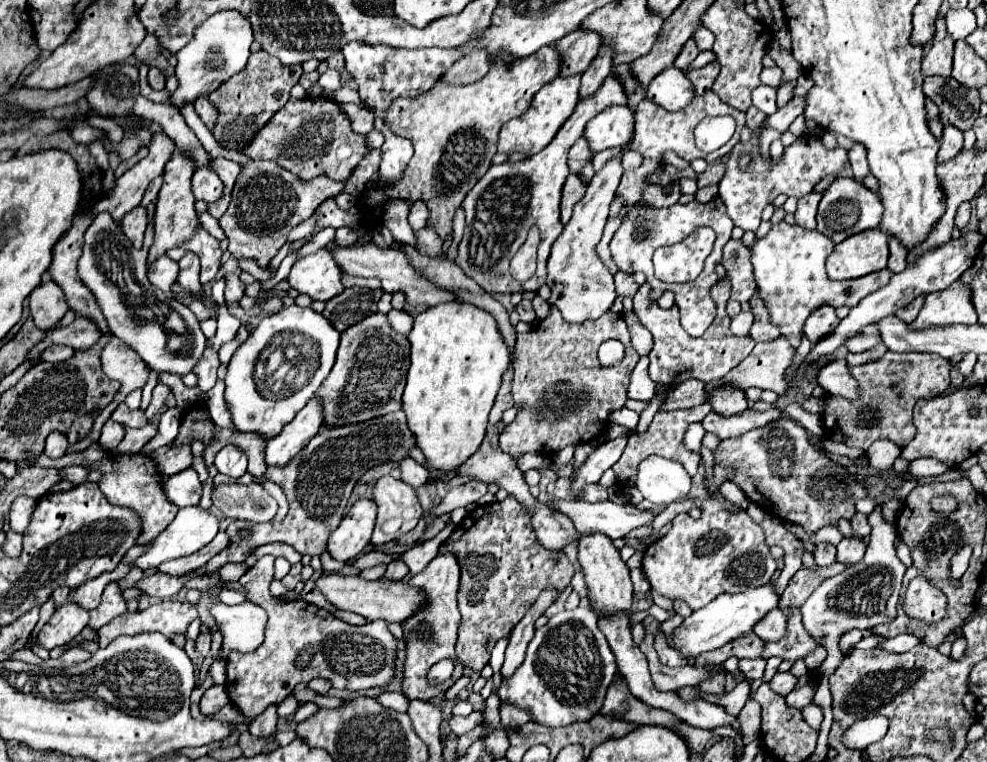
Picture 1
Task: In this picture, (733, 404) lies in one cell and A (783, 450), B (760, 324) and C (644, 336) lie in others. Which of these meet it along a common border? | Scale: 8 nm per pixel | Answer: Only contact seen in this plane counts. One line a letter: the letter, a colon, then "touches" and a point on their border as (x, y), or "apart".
A: apart
B: apart
C: apart

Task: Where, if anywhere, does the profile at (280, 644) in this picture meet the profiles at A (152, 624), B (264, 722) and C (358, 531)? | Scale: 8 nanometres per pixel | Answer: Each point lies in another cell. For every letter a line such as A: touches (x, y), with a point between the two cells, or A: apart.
A: apart
B: touches (263, 711)
C: apart

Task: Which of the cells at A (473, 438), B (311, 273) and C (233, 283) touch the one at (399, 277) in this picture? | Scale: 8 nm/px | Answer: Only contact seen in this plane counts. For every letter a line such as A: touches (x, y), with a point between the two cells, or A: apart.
A: touches (441, 303)
B: touches (334, 259)
C: apart

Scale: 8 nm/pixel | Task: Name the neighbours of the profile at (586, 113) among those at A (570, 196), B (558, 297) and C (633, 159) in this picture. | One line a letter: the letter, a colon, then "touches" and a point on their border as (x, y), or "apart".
A: touches (560, 200)
B: touches (549, 254)
C: apart

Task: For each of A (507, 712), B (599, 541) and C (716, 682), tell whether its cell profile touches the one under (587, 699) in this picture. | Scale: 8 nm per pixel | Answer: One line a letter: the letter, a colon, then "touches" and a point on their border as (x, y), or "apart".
A: touches (518, 706)
B: touches (594, 611)
C: apart

